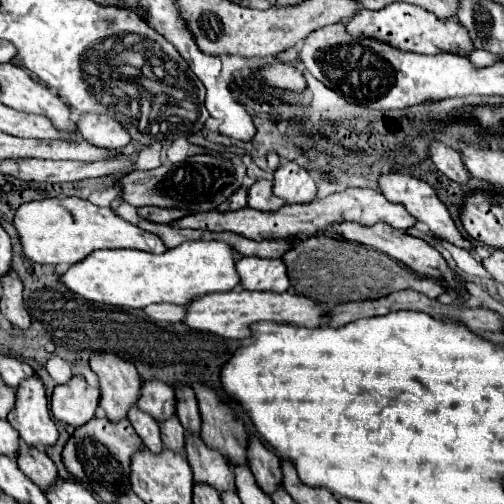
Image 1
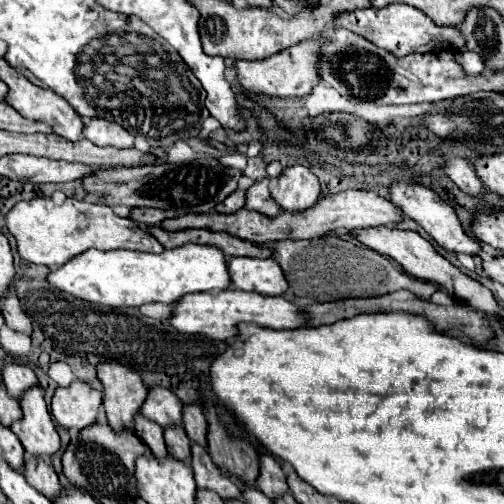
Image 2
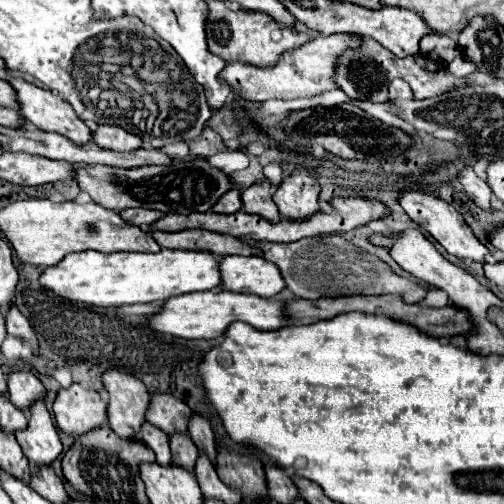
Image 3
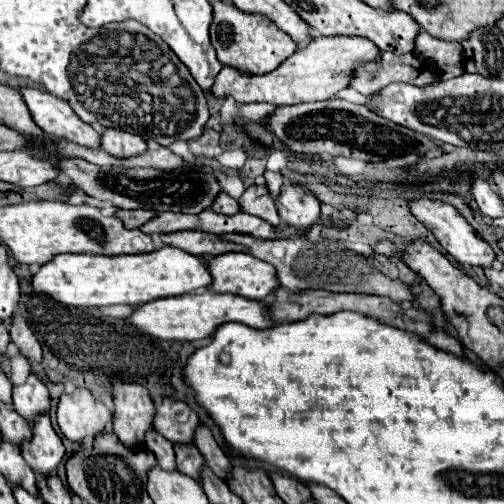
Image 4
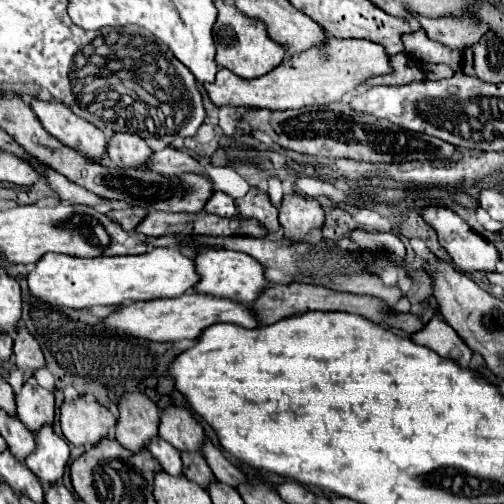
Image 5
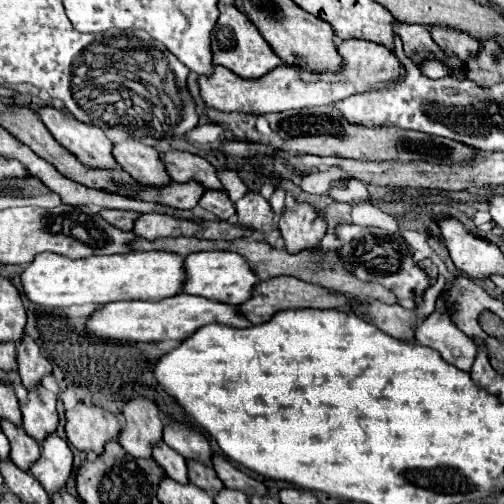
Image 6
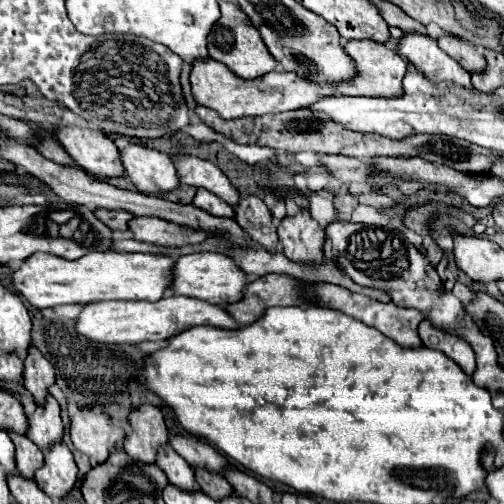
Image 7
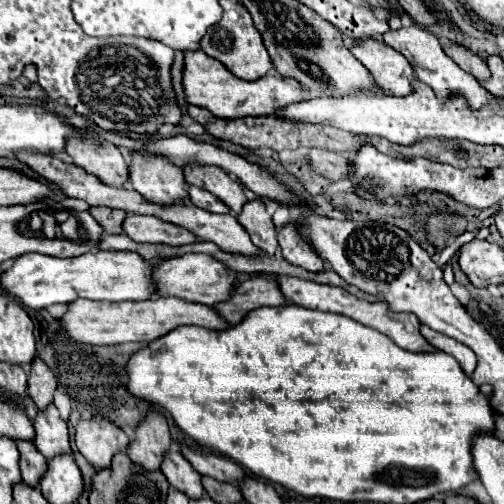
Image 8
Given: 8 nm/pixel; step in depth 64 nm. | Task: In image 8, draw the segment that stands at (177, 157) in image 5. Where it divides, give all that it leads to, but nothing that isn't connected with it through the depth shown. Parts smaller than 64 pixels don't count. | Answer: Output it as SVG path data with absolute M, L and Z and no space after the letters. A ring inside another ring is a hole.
M196 164L192 166L194 168L182 168L186 182L212 192L232 210L234 216L238 216L242 212L242 206L248 202L242 184L220 168L196 168Z

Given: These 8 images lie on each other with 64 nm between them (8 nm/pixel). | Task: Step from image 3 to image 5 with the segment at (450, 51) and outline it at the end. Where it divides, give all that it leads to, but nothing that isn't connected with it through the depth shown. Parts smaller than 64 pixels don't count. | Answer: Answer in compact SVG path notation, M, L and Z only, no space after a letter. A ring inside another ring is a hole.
M422 28L408 32L408 34L402 34L402 42L404 42L408 56L412 56L420 62L442 62L442 64L448 64L452 70L460 70L462 54L450 52L442 44L432 42Z

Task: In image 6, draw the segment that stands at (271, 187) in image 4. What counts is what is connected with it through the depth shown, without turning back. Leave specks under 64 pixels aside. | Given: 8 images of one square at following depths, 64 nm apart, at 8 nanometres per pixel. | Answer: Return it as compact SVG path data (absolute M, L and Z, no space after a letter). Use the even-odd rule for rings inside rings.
M282 188L274 190L274 194L270 198L270 206L276 212L276 216L282 216L282 212L284 212L284 190Z

